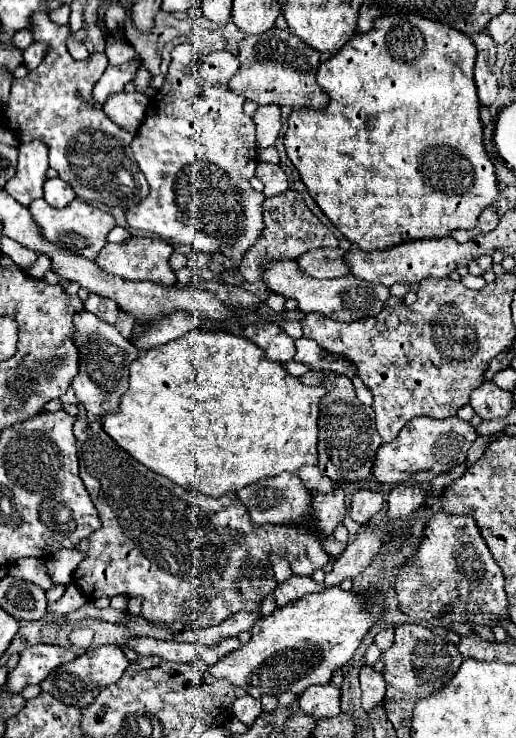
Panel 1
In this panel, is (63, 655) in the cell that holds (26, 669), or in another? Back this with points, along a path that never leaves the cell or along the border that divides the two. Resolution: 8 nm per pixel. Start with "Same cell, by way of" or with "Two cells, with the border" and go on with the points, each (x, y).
Same cell, by way of (27, 668), (43, 661), (53, 655)

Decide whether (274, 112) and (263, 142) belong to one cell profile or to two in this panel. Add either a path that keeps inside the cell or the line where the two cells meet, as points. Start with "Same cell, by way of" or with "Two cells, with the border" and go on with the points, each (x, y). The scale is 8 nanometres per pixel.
Same cell, by way of (270, 127)

